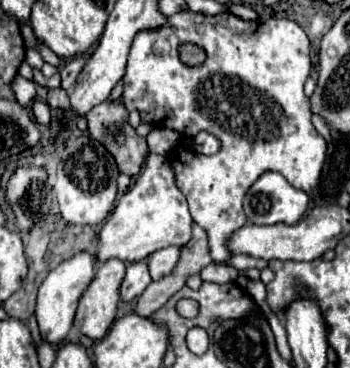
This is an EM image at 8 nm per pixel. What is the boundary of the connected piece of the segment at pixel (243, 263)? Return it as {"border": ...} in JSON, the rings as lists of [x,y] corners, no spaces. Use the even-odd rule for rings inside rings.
{"border":[[[238,254],[238,256],[230,256],[230,260],[226,264],[232,264],[236,270],[244,272],[248,268],[258,268],[258,270],[264,270],[268,268],[268,262],[266,260],[260,260],[260,258],[248,258],[244,254]]]}

